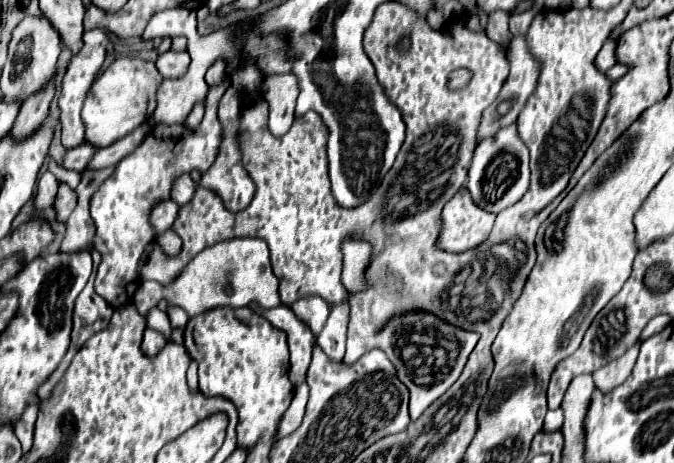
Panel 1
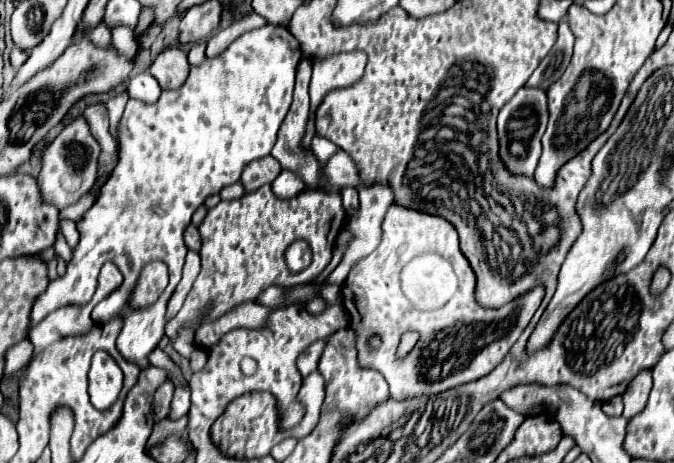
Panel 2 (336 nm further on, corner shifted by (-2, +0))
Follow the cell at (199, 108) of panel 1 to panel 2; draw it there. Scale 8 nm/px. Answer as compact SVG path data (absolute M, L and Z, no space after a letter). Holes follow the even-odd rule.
M166 48L162 50L154 64L150 66L150 74L158 80L158 84L162 86L162 90L174 90L178 86L182 86L188 78L188 58L186 52L180 48Z

